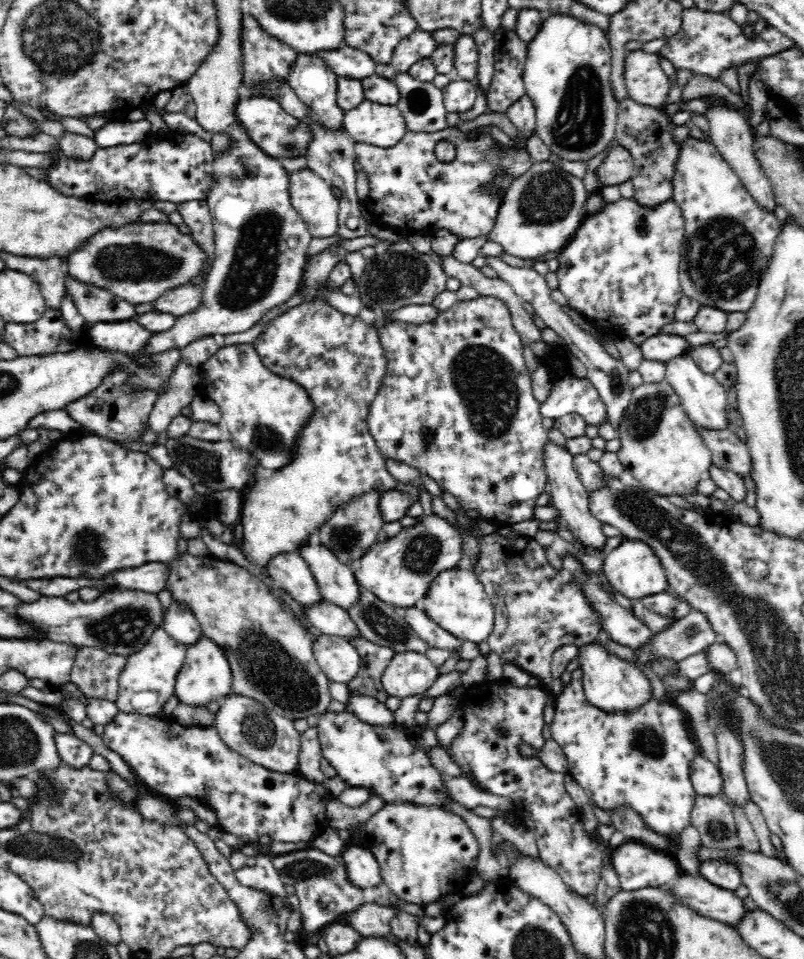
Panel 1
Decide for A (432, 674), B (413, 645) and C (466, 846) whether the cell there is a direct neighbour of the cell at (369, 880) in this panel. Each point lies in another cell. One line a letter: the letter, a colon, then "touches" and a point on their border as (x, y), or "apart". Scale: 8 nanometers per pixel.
A: apart
B: apart
C: touches (375, 859)

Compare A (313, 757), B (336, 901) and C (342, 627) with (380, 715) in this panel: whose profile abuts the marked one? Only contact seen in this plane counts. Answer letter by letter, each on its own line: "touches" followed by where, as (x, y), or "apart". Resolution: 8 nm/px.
A: apart
B: apart
C: apart

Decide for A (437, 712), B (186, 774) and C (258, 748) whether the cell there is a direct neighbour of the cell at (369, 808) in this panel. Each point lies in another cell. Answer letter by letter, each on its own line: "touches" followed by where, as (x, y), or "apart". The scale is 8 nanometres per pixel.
A: touches (380, 796)
B: touches (326, 807)
C: apart

